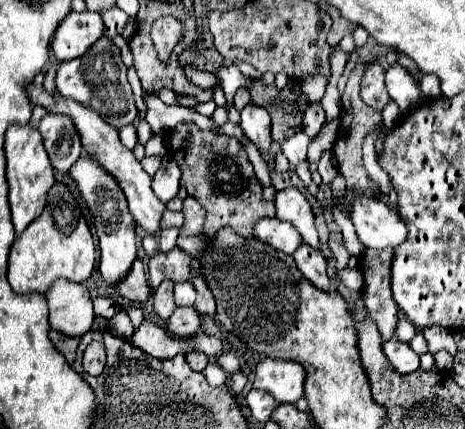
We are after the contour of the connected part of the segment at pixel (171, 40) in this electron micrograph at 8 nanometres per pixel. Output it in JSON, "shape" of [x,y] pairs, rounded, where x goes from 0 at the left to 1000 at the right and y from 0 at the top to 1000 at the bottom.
{"shape":[[[344,40],[327,58],[327,96],[335,105],[335,119],[344,138],[353,142],[361,133],[361,114],[374,114],[396,86],[396,54],[378,40]]]}

